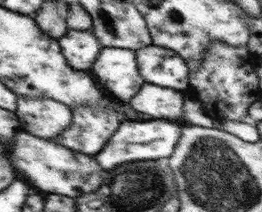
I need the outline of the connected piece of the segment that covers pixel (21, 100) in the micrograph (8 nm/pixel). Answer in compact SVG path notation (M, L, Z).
M16 96L16 116L24 131L35 137L59 141L60 133L72 120L68 105L49 98Z

